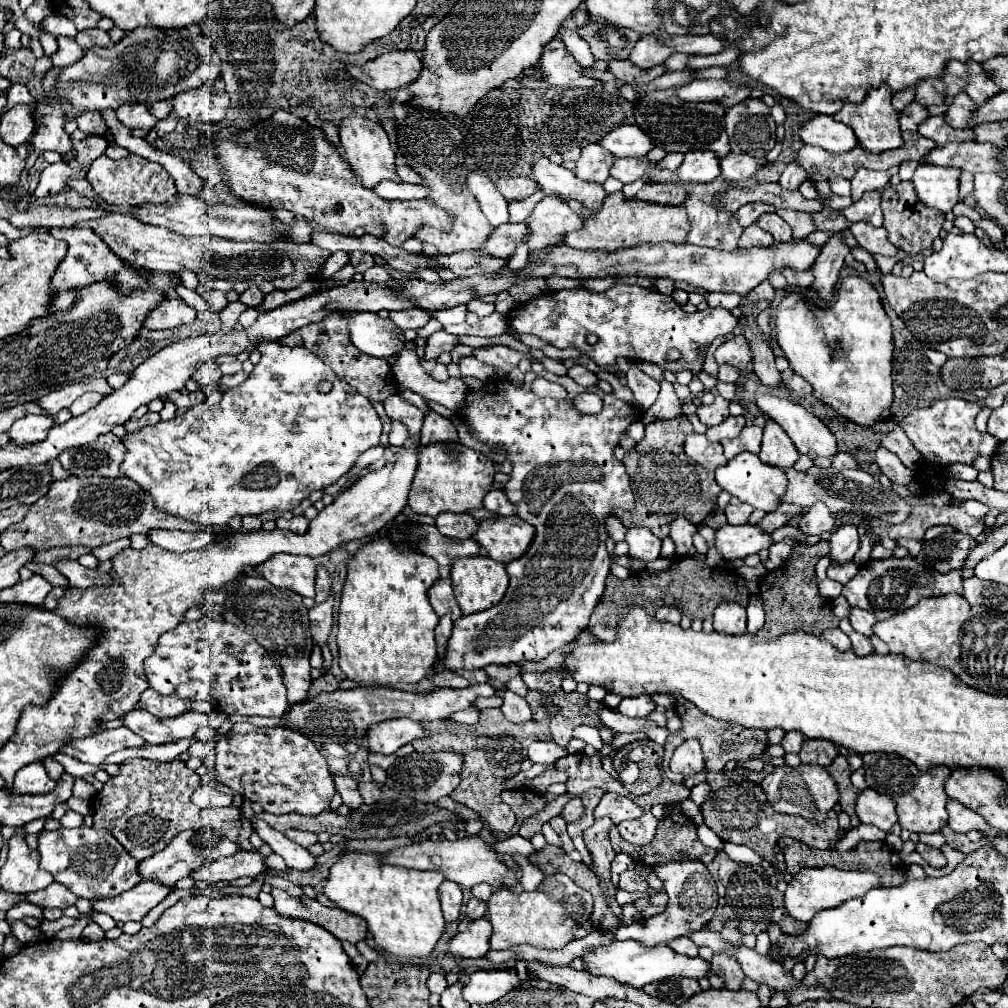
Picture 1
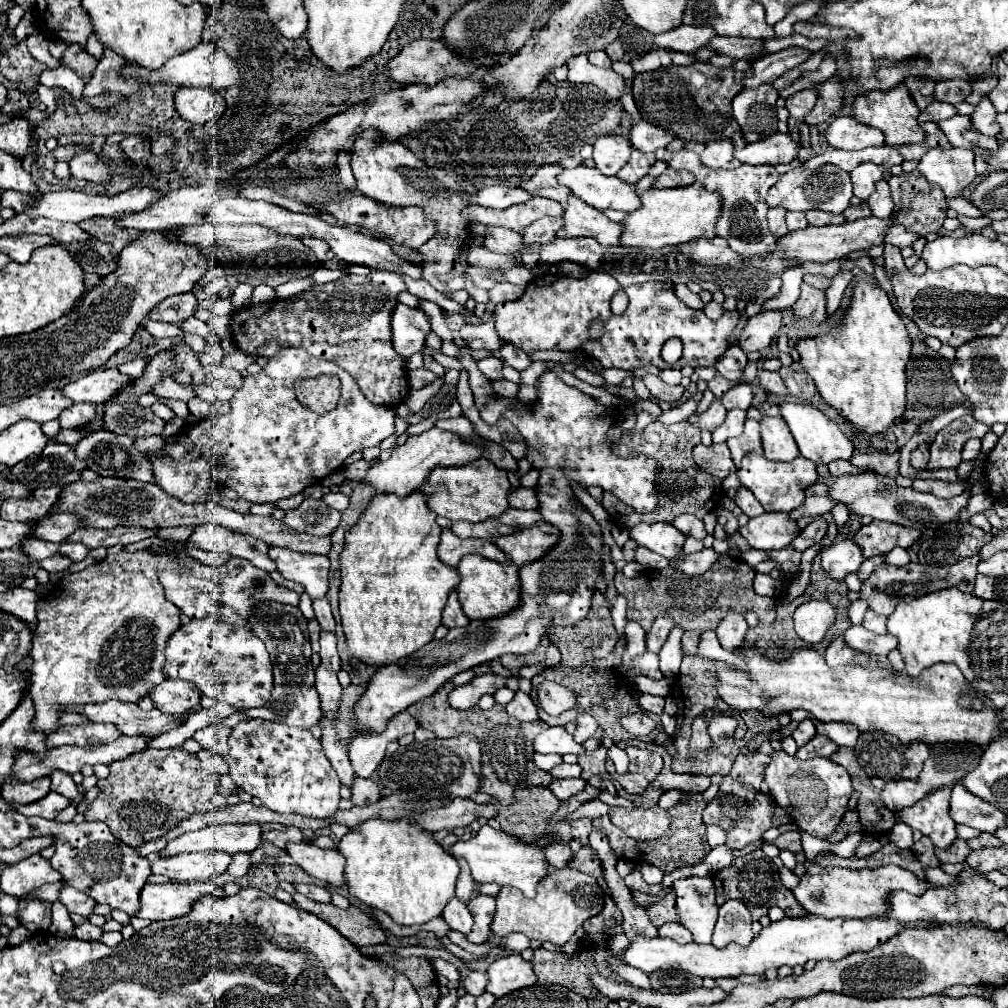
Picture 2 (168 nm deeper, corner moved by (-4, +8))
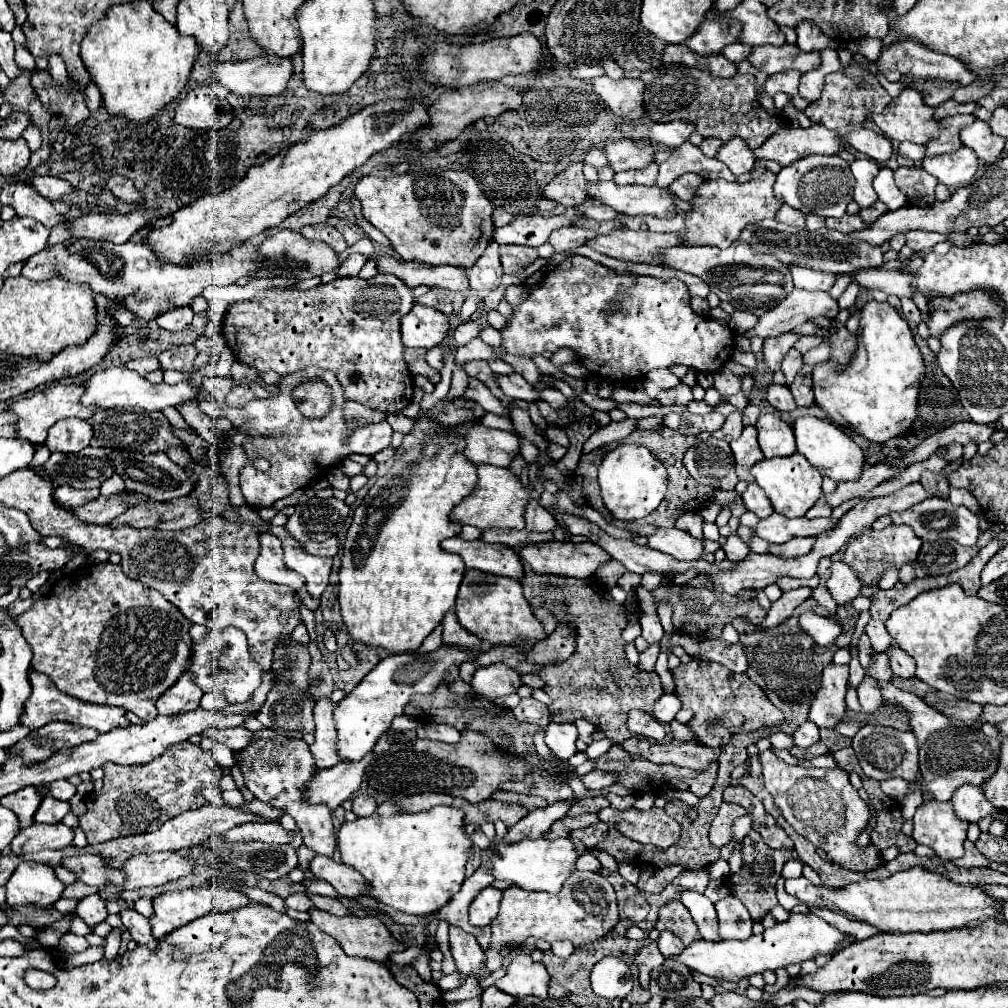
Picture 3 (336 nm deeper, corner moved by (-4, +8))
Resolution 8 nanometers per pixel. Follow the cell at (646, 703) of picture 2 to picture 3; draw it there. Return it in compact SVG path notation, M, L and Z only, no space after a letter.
M663 695L657 703L655 703L655 719L661 723L671 723L677 715L677 711L681 709L681 701L675 695Z

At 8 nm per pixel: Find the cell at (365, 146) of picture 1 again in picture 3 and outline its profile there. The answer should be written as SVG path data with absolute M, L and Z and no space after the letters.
M377 167L371 175L359 179L359 183L355 185L355 197L361 203L363 217L389 237L391 245L403 261L471 267L493 241L494 224L491 213L494 208L467 171L441 171L435 175L435 179L417 179L415 173L393 175L393 171L385 167Z

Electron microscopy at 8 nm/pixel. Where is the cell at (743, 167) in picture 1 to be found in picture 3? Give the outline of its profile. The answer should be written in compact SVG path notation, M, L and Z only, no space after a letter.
M813 125L809 129L787 127L785 131L769 137L759 149L755 149L755 157L773 159L781 167L791 165L807 155L837 155L843 151L843 143L837 131L831 131L823 125Z

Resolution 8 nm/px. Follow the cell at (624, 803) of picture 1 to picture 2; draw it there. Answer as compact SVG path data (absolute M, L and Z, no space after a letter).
M593 799L593 801L583 803L583 805L581 805L577 811L573 811L573 813L567 817L567 821L571 821L571 819L579 819L579 817L597 819L597 817L609 815L609 811L611 811L611 807L609 807L607 803L603 803L603 801L599 801L599 799Z

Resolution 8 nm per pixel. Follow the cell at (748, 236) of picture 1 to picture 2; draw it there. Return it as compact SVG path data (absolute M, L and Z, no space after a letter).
M783 207L769 209L769 213L767 213L767 227L769 227L771 233L775 233L775 235L785 235L785 233L787 233L785 209L783 209Z

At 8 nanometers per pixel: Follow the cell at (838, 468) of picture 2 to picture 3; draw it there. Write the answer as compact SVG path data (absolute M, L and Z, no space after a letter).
M950 486L949 500L956 506L967 507L977 516L981 516L983 514L983 511L981 511L981 507L974 495L966 489Z

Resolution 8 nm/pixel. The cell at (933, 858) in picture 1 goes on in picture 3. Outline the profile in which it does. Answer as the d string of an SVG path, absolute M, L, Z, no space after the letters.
M965 841L965 855L961 859L957 859L955 865L957 867L965 867L965 869L971 869L971 867L989 867L989 861L977 851L977 847L971 841Z

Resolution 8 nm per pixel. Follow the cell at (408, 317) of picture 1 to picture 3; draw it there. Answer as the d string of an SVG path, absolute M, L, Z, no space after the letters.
M437 345L435 349L429 349L427 351L427 363L433 367L433 369L437 369L437 371L441 371L443 369L443 349Z

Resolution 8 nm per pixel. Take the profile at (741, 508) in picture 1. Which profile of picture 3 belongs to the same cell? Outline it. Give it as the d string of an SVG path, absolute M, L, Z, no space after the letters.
M751 483L751 485L747 487L747 491L743 493L743 501L745 501L745 507L747 507L749 511L753 511L755 515L759 515L761 519L765 519L765 517L769 517L769 515L773 513L771 501L769 501L767 495L763 493L763 489L759 489L757 483Z

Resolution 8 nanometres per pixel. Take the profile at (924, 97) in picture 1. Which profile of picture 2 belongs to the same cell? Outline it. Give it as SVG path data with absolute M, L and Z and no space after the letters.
M949 79L949 81L939 81L935 85L935 99L945 101L945 103L959 103L971 93L971 83L963 79Z

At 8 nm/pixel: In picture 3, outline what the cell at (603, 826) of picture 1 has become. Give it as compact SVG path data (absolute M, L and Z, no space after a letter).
M651 943L649 947L643 947L643 949L635 955L635 963L637 963L637 967L639 967L639 983L641 983L643 989L649 987L649 973L651 973L657 965L661 965L663 961L665 961L665 957L659 953L659 949L657 949L655 943Z

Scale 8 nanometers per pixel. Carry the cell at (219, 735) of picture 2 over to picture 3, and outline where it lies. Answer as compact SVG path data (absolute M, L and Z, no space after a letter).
M235 727L235 729L209 729L207 731L207 737L215 739L219 743L225 743L231 751L239 751L239 749L245 749L251 743L253 733L247 731L245 727Z

